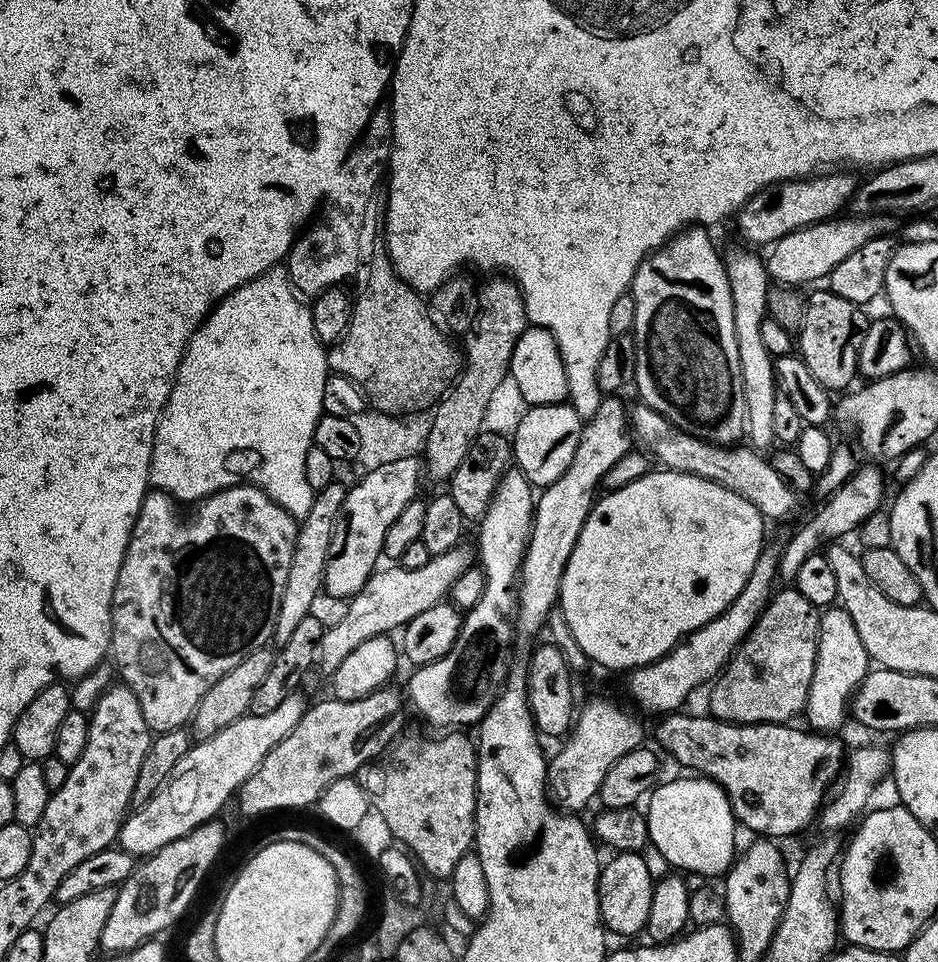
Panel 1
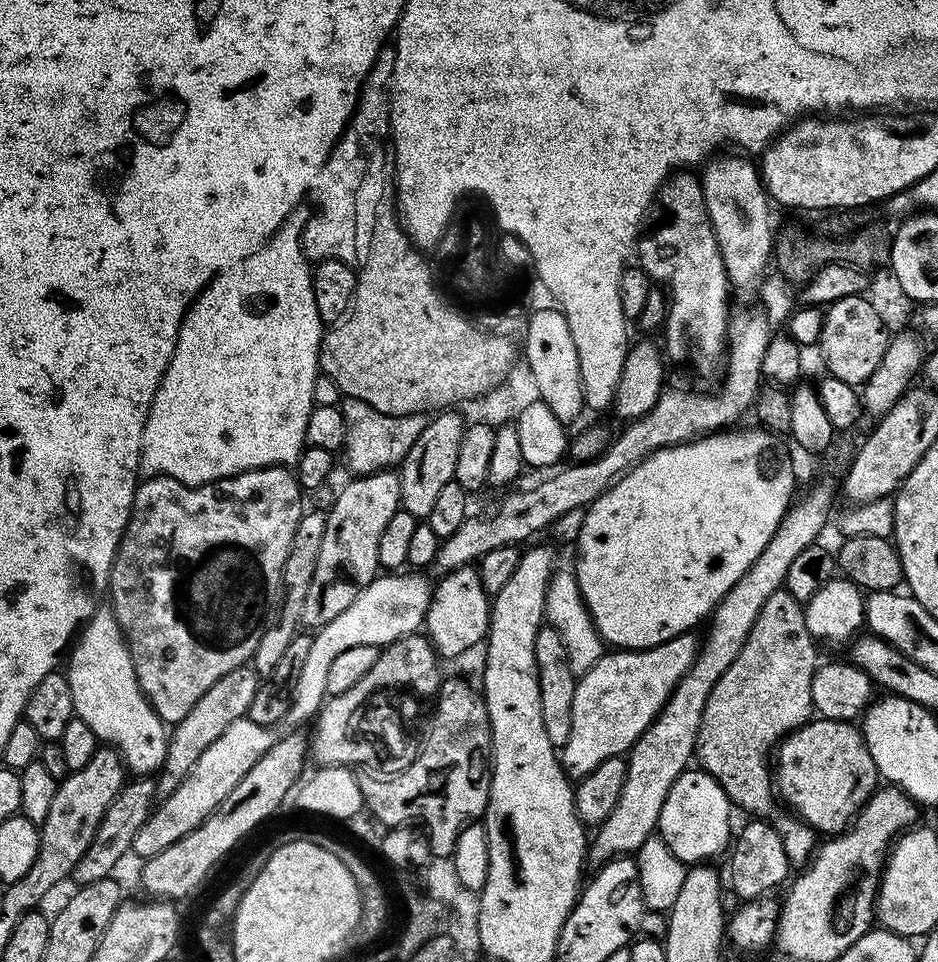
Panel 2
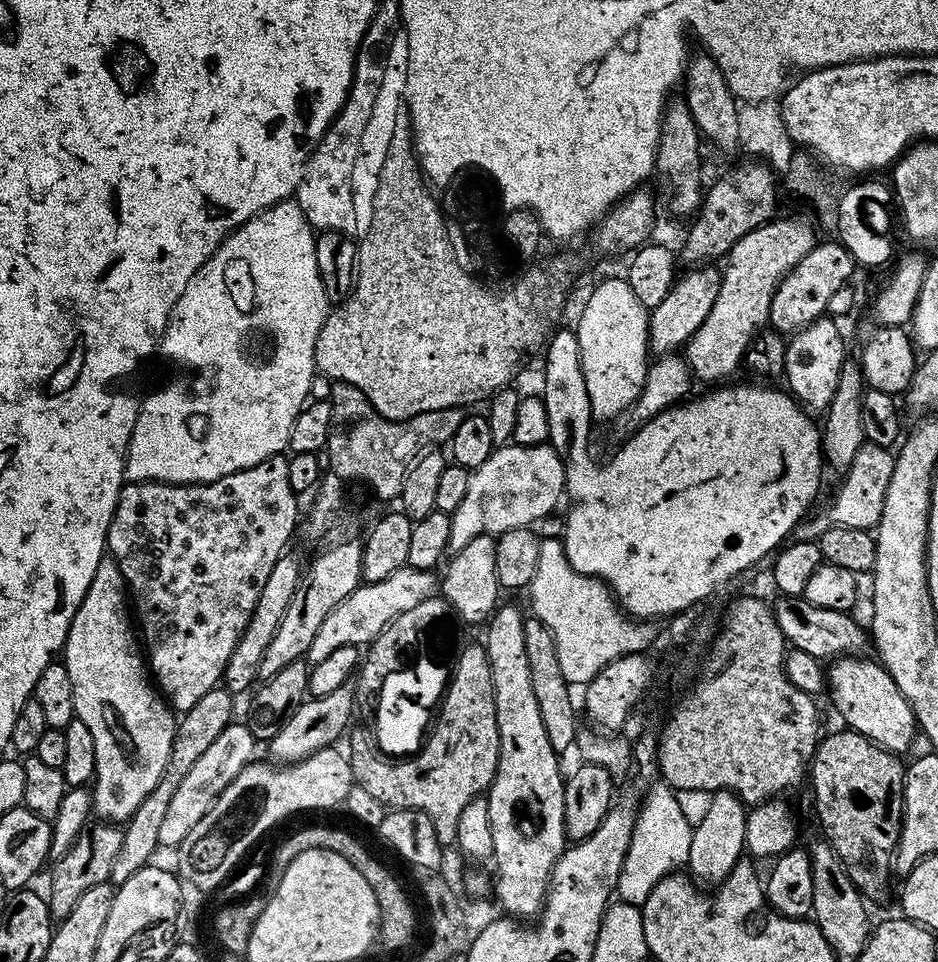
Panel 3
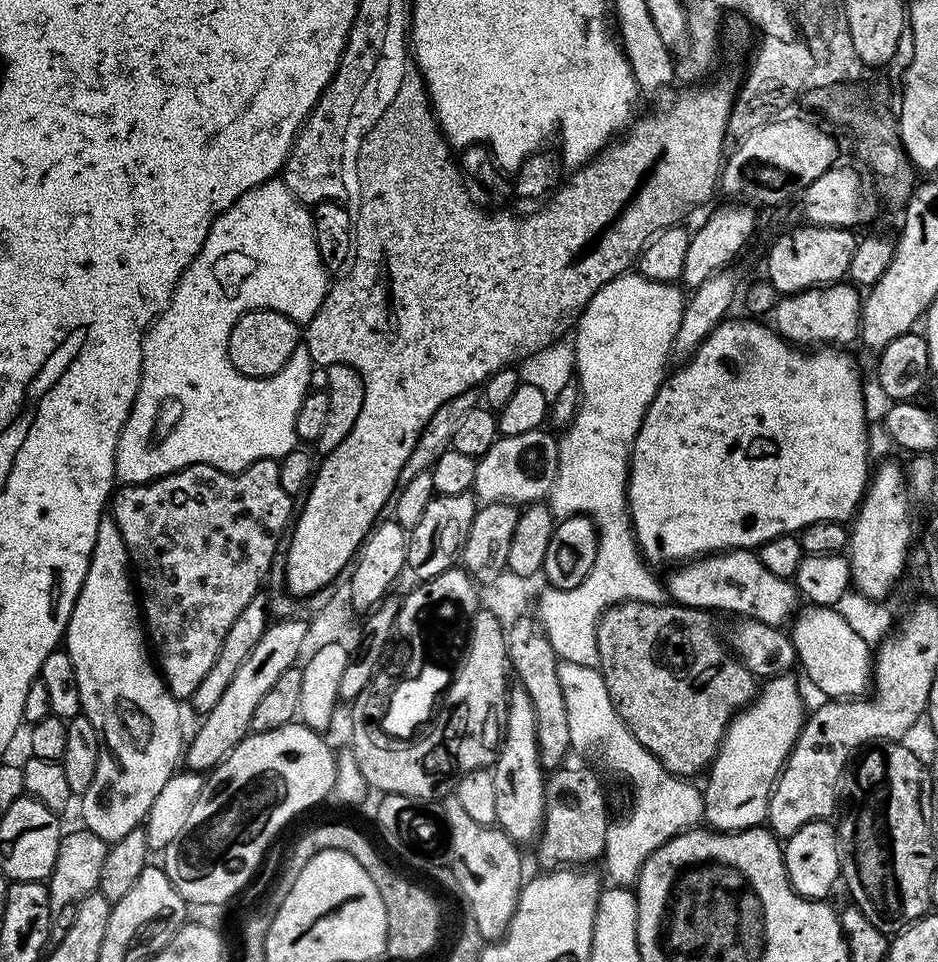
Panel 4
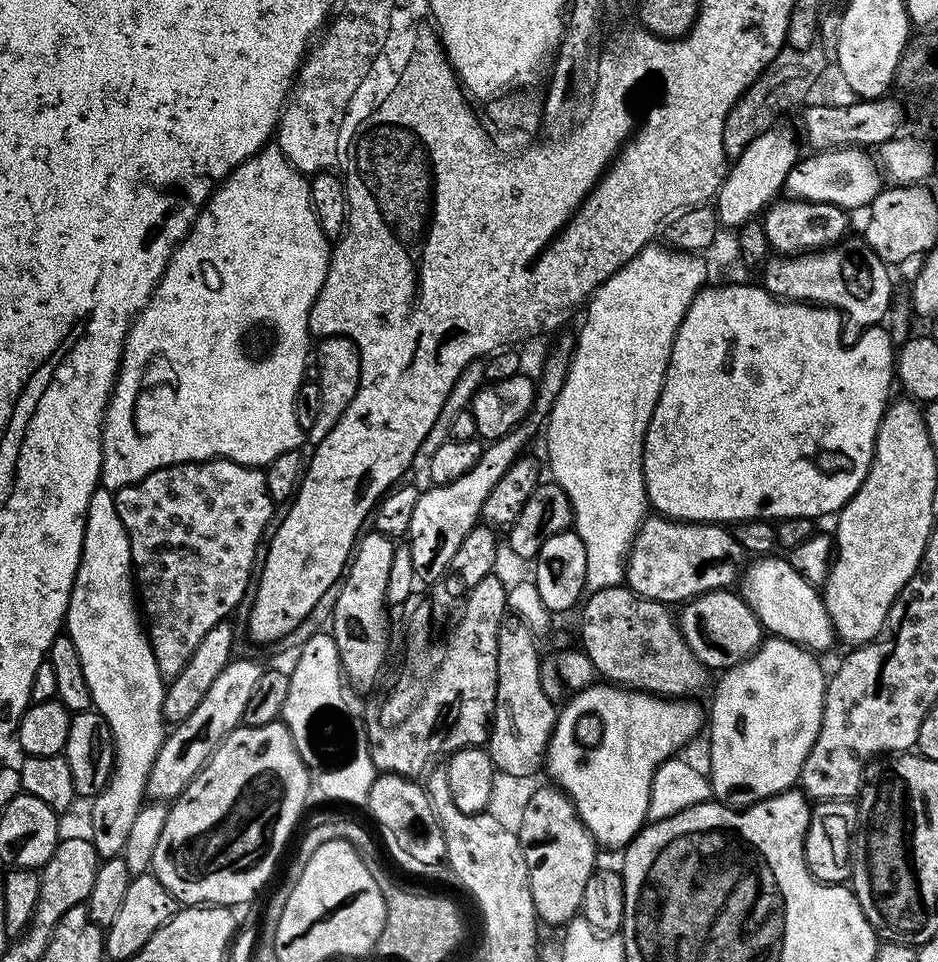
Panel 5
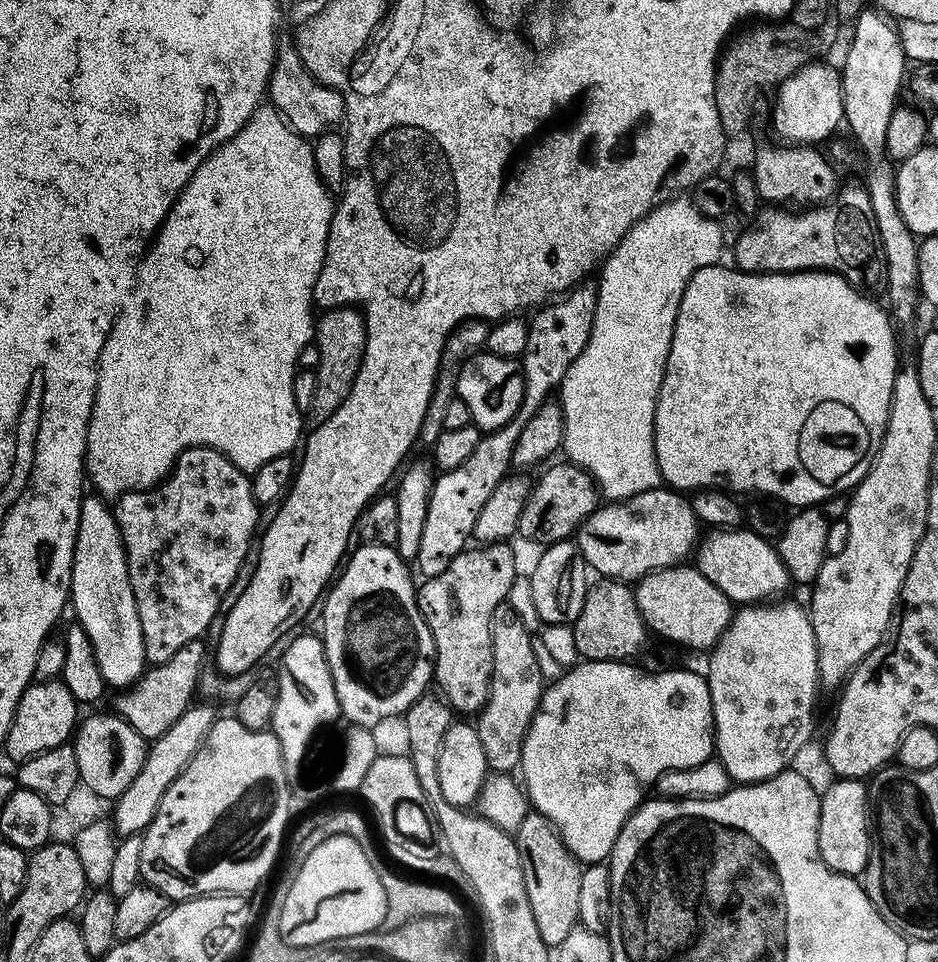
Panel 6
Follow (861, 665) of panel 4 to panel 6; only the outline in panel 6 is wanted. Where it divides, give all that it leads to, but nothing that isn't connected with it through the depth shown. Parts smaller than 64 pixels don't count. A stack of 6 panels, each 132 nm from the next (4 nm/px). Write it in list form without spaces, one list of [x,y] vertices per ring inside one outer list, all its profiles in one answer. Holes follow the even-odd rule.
[[[712,530],[703,537],[694,552],[695,567],[700,569],[726,598],[736,606],[751,606],[767,601],[769,598],[780,598],[790,585],[790,577],[782,558],[777,554],[773,541],[763,540],[759,534],[751,530]]]

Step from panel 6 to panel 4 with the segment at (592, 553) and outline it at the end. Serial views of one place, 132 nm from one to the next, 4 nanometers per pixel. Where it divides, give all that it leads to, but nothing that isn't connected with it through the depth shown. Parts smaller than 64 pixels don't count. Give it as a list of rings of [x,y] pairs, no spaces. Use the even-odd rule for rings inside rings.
[[[730,548],[698,556],[673,568],[676,569],[669,574],[668,582],[666,580],[666,592],[675,603],[686,608],[737,612],[735,615],[740,618],[784,626],[797,607],[795,583],[778,574],[770,574],[770,570],[762,566],[759,555],[746,548]]]

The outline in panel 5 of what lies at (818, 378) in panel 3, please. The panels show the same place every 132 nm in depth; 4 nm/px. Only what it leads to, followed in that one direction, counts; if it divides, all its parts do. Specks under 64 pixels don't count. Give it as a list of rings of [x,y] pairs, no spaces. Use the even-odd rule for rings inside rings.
[[[845,239],[831,248],[819,252],[806,252],[799,256],[773,255],[762,265],[762,271],[764,271],[762,287],[772,296],[777,296],[779,300],[795,300],[805,304],[819,304],[825,308],[834,308],[846,317],[847,323],[849,320],[850,323],[857,324],[857,329],[877,327],[883,321],[880,319],[883,316],[885,319],[889,315],[894,304],[892,280],[888,277],[890,268],[882,258],[878,258],[878,254],[874,254],[874,250],[869,248],[863,239],[852,239]]]

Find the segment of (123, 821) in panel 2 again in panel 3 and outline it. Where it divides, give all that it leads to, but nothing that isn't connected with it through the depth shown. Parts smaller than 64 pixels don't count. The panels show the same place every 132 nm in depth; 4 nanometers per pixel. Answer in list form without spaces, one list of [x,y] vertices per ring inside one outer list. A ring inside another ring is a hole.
[[[92,822],[78,834],[74,846],[62,854],[60,860],[51,865],[52,868],[52,893],[47,893],[48,908],[52,911],[53,921],[65,920],[74,910],[78,898],[90,890],[95,884],[107,884],[111,881],[114,870],[114,858],[122,847],[122,831],[112,822]]]

